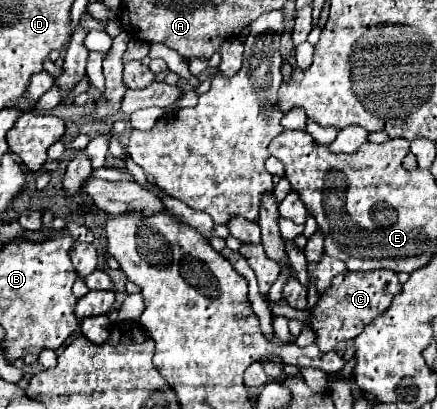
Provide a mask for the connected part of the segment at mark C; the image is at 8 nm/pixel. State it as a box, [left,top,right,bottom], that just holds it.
[311,271,401,353]

